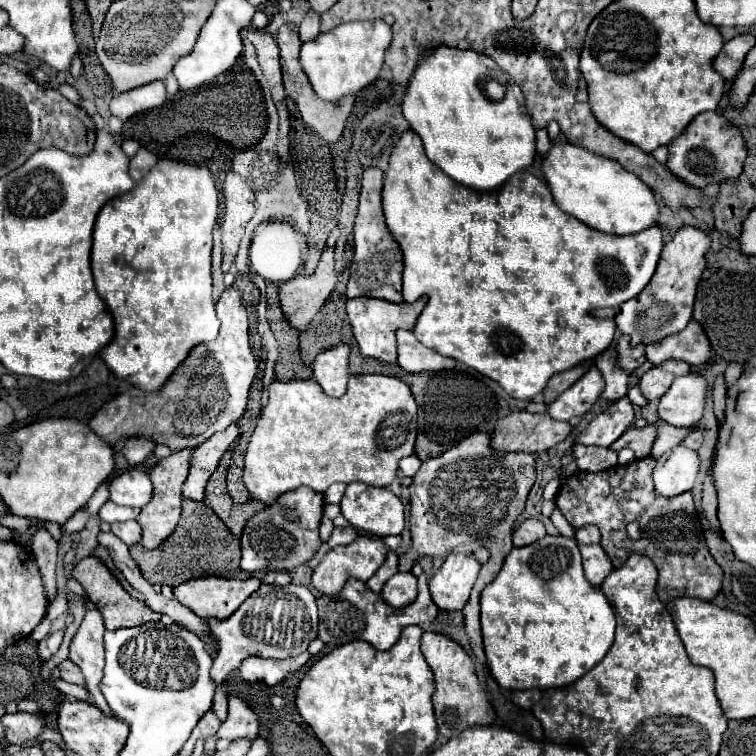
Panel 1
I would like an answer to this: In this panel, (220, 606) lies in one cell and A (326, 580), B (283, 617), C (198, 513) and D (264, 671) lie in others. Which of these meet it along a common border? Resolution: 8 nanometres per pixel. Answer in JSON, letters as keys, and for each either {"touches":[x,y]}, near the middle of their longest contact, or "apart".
{"A":"apart","B":{"touches":[237,608]},"C":{"touches":[212,575]},"D":"apart"}

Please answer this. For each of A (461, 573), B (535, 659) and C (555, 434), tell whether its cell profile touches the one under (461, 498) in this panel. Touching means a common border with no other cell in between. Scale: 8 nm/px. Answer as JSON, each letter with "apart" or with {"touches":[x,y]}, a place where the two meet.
{"A":{"touches":[471,588]},"B":{"touches":[480,605]},"C":{"touches":[507,451]}}

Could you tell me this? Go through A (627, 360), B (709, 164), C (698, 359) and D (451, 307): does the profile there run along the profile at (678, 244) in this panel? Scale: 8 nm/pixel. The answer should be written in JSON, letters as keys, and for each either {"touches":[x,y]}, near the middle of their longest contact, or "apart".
{"A":{"touches":[629,342]},"B":"apart","C":{"touches":[671,333]},"D":{"touches":[647,282]}}

